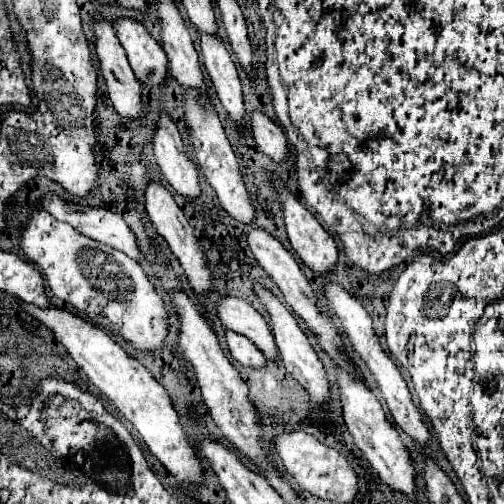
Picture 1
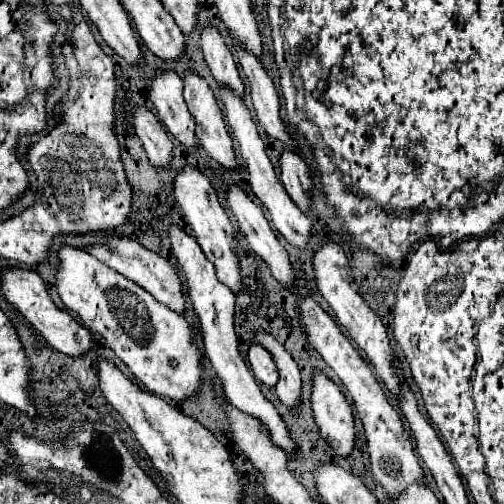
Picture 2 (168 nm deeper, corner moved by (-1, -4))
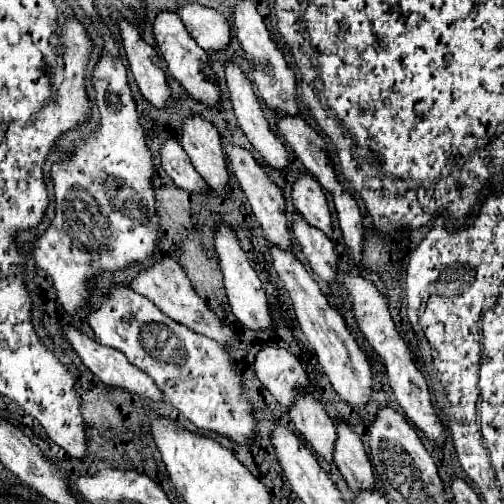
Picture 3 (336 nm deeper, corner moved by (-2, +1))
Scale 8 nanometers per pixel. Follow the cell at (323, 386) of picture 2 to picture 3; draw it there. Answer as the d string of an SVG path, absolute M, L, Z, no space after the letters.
M338 422L336 432L338 432L338 440L334 448L334 464L340 476L346 480L350 492L356 494L362 490L374 490L376 478L362 440L346 422Z

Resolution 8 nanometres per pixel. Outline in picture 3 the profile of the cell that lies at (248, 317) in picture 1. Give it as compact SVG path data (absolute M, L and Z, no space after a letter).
M300 394L298 400L294 402L294 406L290 406L290 418L292 418L296 430L300 432L300 436L306 440L306 444L316 454L320 454L326 462L332 464L336 428L334 428L334 422L330 420L330 416L326 414L324 406L316 398L312 398L308 394Z

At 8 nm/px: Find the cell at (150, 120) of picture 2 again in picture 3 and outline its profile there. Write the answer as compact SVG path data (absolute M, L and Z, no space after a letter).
M174 138L162 144L160 156L162 156L162 166L166 174L176 182L178 188L188 192L208 192L208 184L198 176L198 172L188 160L188 154Z

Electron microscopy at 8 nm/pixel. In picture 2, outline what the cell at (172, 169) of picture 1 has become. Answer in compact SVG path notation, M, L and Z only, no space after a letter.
M183 165L175 173L175 179L173 179L173 195L175 195L175 201L179 203L179 207L183 209L187 223L195 231L197 243L201 245L207 259L215 265L219 281L223 281L233 293L237 293L241 289L241 277L239 277L239 265L237 265L239 261L235 255L235 243L233 243L233 223L231 223L231 219L227 219L225 209L219 205L213 185L197 167Z

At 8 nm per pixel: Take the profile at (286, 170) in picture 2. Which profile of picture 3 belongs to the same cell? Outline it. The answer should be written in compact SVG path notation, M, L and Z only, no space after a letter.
M302 174L294 186L292 186L292 202L296 210L302 214L302 218L312 224L314 228L320 228L330 240L334 236L332 228L332 214L326 204L326 196L322 186L316 182L312 174Z

